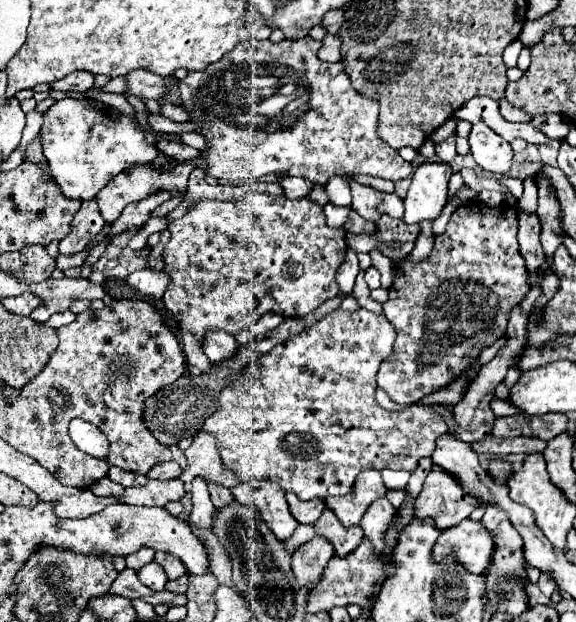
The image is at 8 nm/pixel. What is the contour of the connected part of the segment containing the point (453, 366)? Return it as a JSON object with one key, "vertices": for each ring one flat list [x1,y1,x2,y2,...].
{"vertices":[[469,202,457,208,447,224,445,234,435,238,433,252,423,262,399,260,393,284,389,288,389,300,383,304,383,314,397,330,397,340,391,356,381,364,377,384,397,404,415,404,423,396,449,384,461,370,475,360,481,350,491,346,505,334,509,320,509,308,521,300,529,274,525,272,525,260,517,248,517,216,515,208,501,204,497,208,483,202]]}

